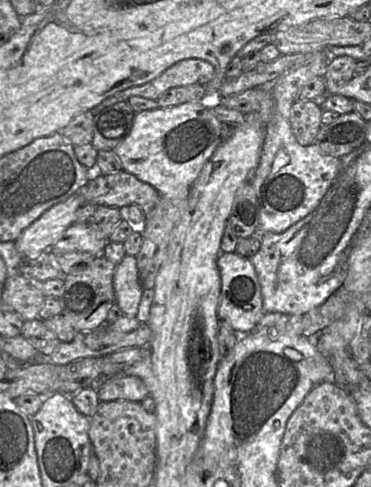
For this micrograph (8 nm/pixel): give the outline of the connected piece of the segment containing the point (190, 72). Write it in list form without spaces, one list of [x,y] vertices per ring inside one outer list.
[[[184,59],[173,64],[153,80],[120,91],[105,100],[117,96],[122,96],[124,101],[127,101],[132,96],[157,100],[170,88],[192,84],[205,86],[212,81],[214,76],[215,68],[211,63],[202,59]]]

